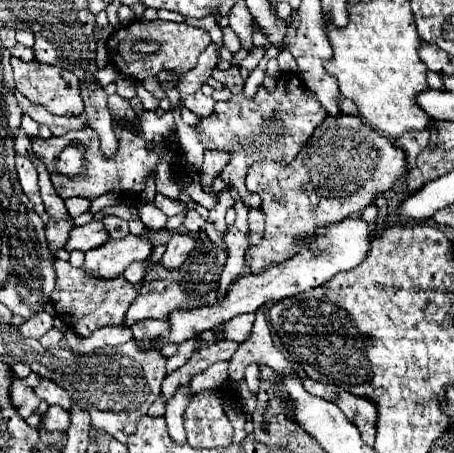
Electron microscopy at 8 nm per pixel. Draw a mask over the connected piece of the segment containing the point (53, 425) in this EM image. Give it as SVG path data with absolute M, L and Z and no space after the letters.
M50 406L40 422L40 428L50 430L50 432L56 432L56 430L66 432L68 426L70 426L70 414L60 406Z

